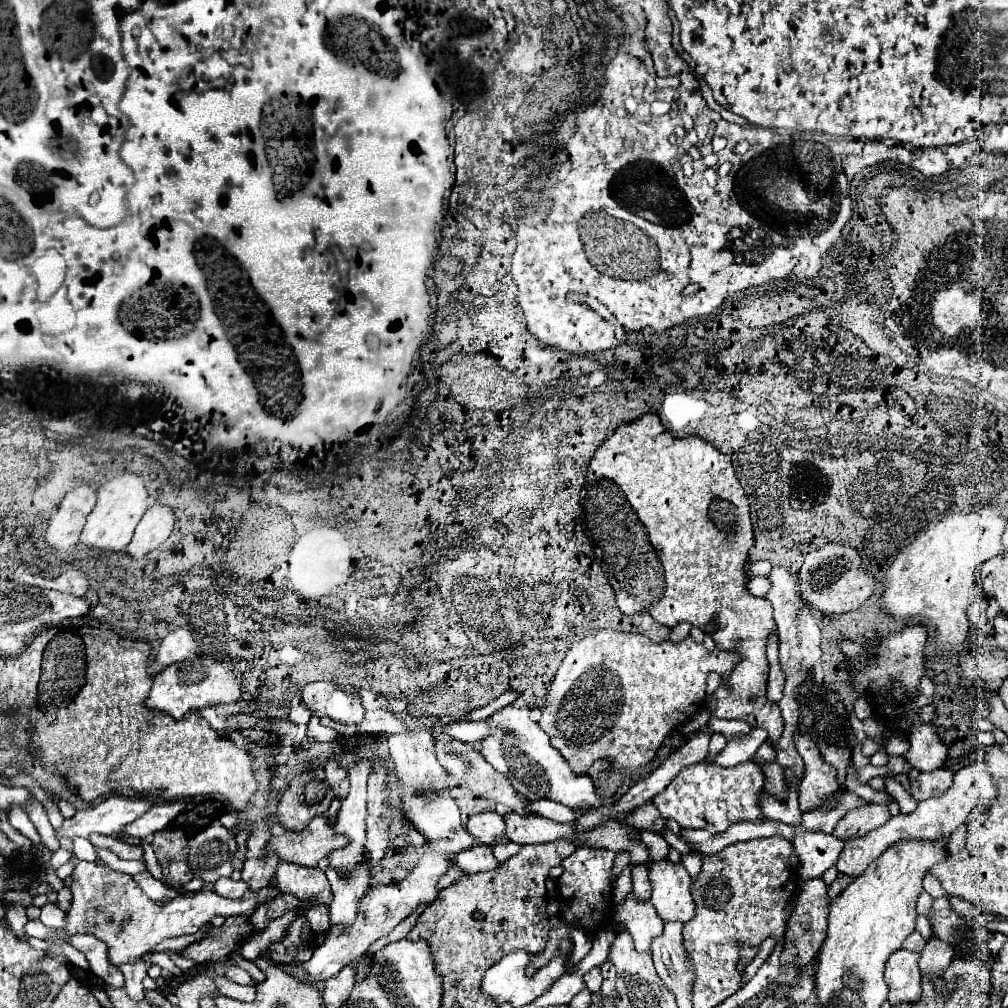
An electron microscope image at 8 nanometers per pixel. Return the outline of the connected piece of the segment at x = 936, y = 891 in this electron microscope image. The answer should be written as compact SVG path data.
M926 875L926 879L924 879L924 891L926 891L932 899L938 899L938 897L946 895L946 893L944 893L944 887L940 885L940 881L938 881L934 875Z

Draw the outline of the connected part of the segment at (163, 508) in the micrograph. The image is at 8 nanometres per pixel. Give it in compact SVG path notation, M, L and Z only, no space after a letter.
M154 503L134 531L134 537L128 545L128 555L134 559L142 559L152 549L158 549L170 537L174 529L174 521L176 515L172 507L164 503Z

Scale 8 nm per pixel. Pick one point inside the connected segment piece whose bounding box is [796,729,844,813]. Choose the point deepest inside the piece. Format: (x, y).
(819, 783)

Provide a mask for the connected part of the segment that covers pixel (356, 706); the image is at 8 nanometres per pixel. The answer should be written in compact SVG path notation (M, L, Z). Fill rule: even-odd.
M312 681L302 689L302 705L310 707L316 717L330 717L332 721L338 723L348 723L348 725L358 725L364 719L364 707L358 695L342 691L336 683L330 681Z

